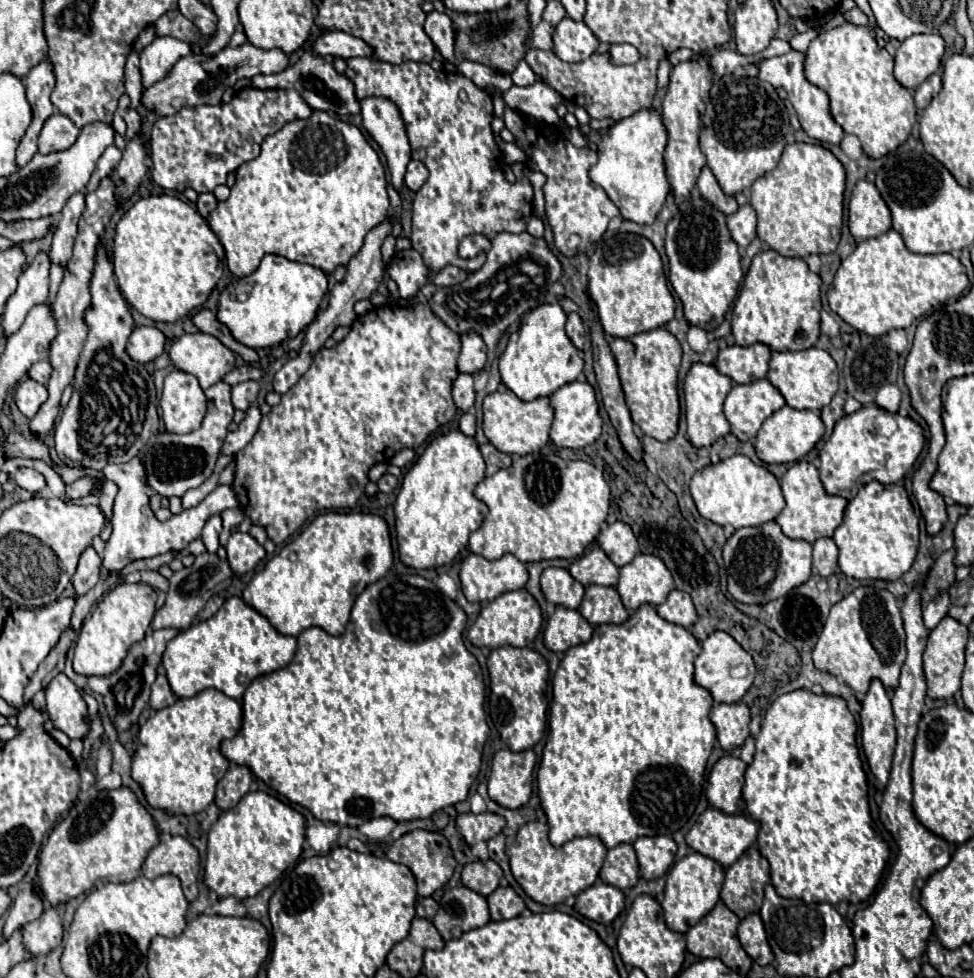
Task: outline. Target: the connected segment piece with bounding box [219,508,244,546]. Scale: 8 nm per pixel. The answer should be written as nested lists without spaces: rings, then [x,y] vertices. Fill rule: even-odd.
[[[228,508],[220,512],[220,518],[222,518],[223,529],[219,535],[219,543],[224,546],[229,539],[230,530],[244,520],[244,512],[240,508]]]

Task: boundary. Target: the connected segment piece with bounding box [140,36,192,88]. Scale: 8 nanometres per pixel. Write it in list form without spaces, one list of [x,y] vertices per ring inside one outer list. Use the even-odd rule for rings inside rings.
[[[164,36],[164,38],[156,38],[150,46],[146,46],[140,52],[140,74],[142,74],[142,86],[150,88],[152,84],[156,84],[158,80],[162,80],[172,66],[182,58],[188,56],[192,50],[188,44]]]

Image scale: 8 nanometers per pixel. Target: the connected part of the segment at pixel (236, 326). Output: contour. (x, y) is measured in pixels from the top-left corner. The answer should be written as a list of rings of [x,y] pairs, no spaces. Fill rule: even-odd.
[[[264,256],[258,270],[228,284],[220,294],[218,320],[228,324],[232,336],[250,348],[276,346],[302,332],[318,312],[328,292],[328,274],[310,264],[292,262],[282,256]]]

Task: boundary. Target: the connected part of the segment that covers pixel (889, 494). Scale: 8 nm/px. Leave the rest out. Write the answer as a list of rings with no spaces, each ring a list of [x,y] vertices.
[[[878,480],[868,482],[848,502],[844,520],[834,532],[834,542],[840,548],[838,566],[846,576],[866,580],[898,580],[910,570],[918,552],[918,518],[914,514],[908,492],[900,484],[880,484]]]

